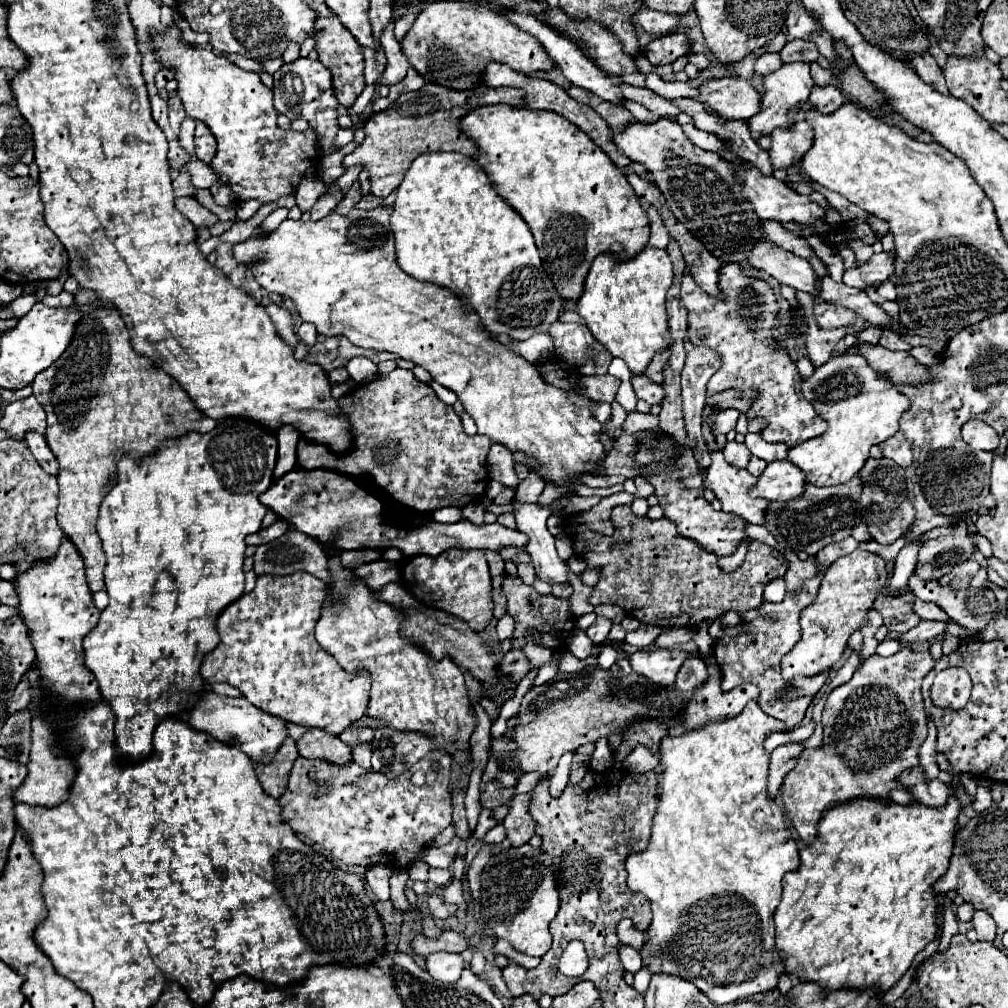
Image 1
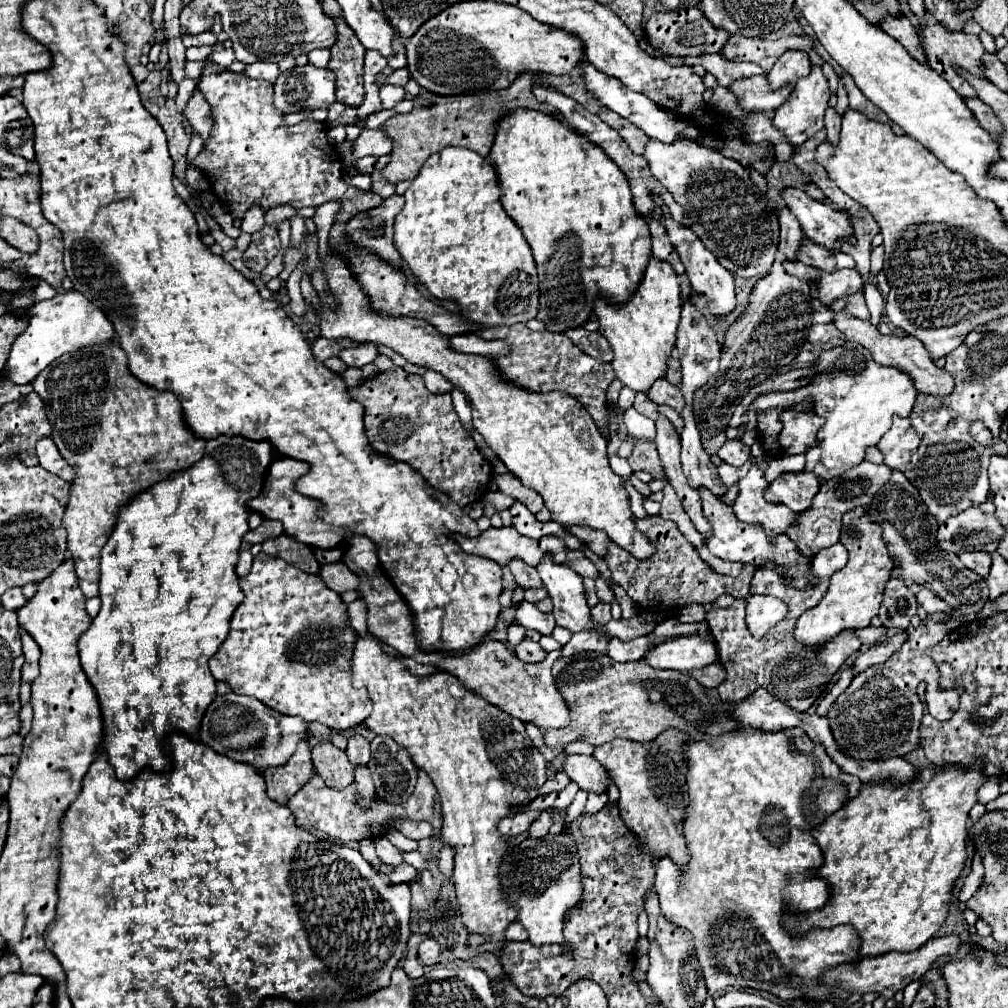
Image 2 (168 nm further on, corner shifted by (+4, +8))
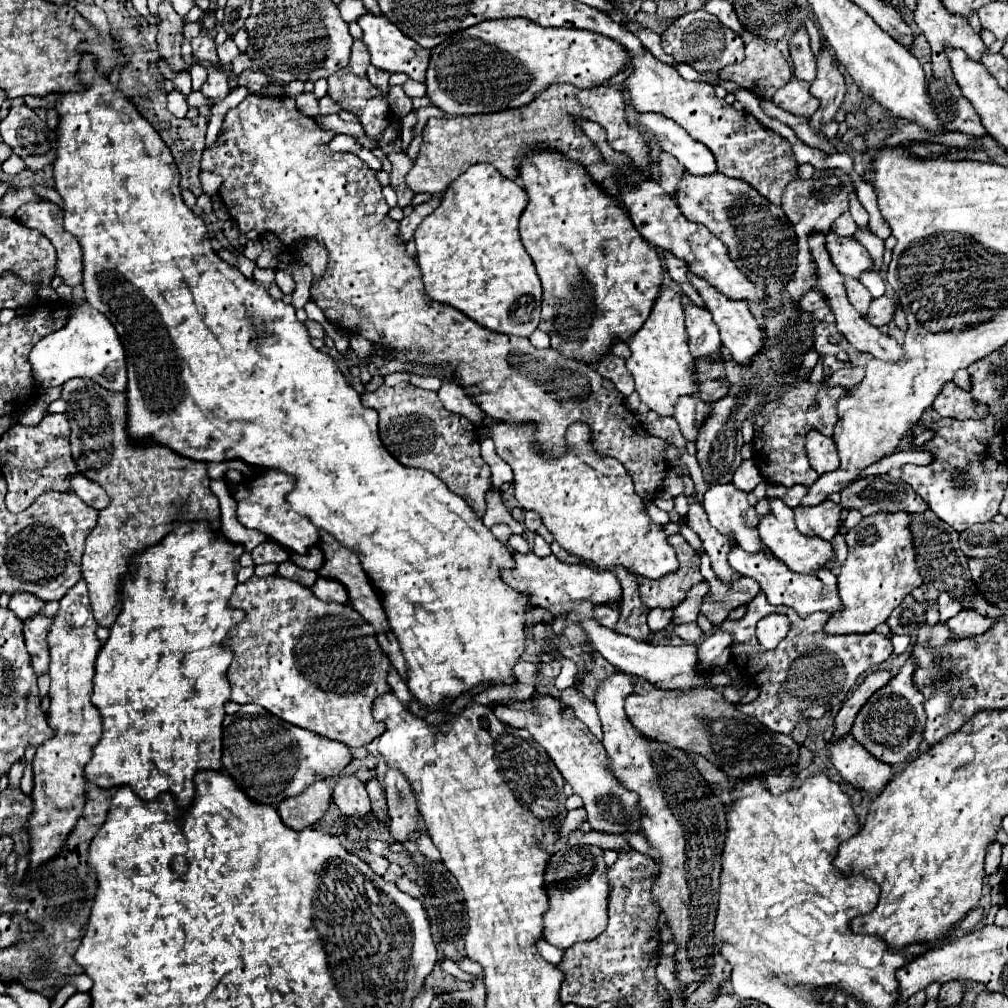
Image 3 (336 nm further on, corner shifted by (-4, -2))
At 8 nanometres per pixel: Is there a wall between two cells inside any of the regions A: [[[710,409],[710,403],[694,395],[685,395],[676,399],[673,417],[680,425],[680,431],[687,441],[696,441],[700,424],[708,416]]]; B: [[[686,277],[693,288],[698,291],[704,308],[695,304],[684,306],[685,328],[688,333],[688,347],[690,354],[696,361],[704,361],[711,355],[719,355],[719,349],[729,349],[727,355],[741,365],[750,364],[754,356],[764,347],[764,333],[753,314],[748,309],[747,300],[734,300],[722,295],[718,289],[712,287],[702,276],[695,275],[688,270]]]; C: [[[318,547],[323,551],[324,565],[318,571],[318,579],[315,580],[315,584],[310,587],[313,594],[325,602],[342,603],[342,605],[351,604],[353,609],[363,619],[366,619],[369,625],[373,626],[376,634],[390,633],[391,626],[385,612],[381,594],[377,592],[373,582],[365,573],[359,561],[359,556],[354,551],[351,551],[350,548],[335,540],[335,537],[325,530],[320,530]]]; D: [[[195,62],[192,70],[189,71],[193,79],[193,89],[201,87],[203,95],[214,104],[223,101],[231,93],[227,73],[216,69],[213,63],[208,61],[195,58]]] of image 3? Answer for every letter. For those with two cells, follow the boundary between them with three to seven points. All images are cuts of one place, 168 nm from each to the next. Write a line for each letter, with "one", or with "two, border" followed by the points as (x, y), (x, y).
A: one
B: two, border (704, 308), (711, 315), (718, 329), (723, 348)
C: two, border (318, 576), (337, 579), (346, 589), (350, 603)
D: two, border (196, 63), (202, 64), (207, 70), (206, 78), (201, 87)

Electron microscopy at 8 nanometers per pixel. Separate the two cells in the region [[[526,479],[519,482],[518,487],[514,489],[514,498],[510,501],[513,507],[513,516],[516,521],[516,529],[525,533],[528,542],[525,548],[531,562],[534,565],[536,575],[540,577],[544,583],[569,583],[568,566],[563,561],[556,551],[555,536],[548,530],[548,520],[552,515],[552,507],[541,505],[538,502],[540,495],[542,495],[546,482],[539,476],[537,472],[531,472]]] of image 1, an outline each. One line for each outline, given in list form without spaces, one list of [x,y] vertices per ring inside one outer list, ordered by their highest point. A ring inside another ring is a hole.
[[[531,472],[526,479],[519,482],[518,487],[514,489],[514,499],[521,503],[538,502],[542,495],[546,482],[537,472]]]
[[[512,498],[510,501],[511,507],[513,507],[513,516],[516,521],[516,529],[525,533],[528,538],[528,542],[525,548],[528,556],[530,556],[531,562],[534,565],[536,575],[540,577],[544,583],[569,583],[568,578],[568,566],[563,561],[556,551],[555,536],[548,530],[548,520],[552,515],[552,507],[535,503],[521,503],[517,499]]]

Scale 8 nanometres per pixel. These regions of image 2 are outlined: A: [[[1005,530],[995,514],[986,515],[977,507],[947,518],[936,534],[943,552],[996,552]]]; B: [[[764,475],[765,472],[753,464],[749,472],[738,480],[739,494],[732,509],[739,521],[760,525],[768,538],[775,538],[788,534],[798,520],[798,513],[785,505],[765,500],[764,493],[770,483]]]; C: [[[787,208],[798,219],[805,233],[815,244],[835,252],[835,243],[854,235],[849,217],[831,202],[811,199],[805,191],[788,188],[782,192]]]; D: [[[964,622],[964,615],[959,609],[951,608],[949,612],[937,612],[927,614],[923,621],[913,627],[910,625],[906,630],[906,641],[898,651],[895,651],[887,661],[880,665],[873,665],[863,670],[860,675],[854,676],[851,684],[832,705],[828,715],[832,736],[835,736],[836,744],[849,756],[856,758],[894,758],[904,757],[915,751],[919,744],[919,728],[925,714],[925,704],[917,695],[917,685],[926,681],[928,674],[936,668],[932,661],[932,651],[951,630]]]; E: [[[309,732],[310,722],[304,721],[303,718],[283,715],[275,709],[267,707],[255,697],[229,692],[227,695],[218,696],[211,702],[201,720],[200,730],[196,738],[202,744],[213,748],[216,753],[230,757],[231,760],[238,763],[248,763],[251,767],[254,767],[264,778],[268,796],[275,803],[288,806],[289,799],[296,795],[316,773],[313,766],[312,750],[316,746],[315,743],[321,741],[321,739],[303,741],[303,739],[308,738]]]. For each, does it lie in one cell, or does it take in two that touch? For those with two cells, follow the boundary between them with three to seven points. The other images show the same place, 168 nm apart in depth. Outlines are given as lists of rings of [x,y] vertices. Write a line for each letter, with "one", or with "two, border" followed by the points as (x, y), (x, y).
A: one
B: one
C: one
D: one
E: two, border (302, 741), (296, 746), (285, 764), (266, 768), (261, 773)

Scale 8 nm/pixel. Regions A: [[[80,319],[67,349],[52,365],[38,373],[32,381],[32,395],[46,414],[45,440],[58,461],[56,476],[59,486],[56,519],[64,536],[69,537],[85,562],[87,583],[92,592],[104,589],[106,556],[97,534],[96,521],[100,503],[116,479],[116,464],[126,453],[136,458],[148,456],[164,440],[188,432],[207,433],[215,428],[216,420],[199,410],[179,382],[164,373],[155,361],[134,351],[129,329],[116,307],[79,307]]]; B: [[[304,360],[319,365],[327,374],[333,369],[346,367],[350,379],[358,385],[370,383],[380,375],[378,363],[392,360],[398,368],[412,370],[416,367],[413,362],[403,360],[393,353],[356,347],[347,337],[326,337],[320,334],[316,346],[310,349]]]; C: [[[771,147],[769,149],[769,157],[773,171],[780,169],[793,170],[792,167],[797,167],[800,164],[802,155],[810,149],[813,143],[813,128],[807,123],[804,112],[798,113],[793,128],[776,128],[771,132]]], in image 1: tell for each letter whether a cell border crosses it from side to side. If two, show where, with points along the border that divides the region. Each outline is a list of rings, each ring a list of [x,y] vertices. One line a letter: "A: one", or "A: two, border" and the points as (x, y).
A: one
B: two, border (377, 364), (366, 356), (360, 355), (354, 356), (346, 366)
C: one

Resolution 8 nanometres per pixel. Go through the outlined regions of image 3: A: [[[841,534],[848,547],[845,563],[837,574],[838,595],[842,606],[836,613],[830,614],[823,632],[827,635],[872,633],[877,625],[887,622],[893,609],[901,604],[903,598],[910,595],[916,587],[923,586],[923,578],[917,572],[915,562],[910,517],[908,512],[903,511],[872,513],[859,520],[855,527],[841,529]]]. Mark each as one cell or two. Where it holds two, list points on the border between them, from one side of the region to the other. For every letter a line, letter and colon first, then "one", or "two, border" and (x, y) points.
A: one

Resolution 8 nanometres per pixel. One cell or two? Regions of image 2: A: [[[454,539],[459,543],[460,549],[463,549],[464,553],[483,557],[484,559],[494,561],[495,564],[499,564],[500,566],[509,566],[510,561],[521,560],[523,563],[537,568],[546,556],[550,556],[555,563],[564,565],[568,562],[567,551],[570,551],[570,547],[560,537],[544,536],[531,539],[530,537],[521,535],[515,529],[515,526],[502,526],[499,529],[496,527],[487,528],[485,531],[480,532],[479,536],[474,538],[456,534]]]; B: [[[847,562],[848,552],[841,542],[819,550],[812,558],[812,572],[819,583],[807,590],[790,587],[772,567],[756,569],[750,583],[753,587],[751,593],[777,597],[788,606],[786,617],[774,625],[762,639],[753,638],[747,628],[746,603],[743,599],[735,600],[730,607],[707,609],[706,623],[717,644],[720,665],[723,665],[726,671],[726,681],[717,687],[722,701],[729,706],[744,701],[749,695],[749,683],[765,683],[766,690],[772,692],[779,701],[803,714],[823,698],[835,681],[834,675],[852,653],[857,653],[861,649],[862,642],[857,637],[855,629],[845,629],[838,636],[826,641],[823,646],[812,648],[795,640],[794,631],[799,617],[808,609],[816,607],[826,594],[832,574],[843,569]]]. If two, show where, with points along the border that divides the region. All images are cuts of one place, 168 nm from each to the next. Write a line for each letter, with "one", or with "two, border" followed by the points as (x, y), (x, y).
A: one
B: one

